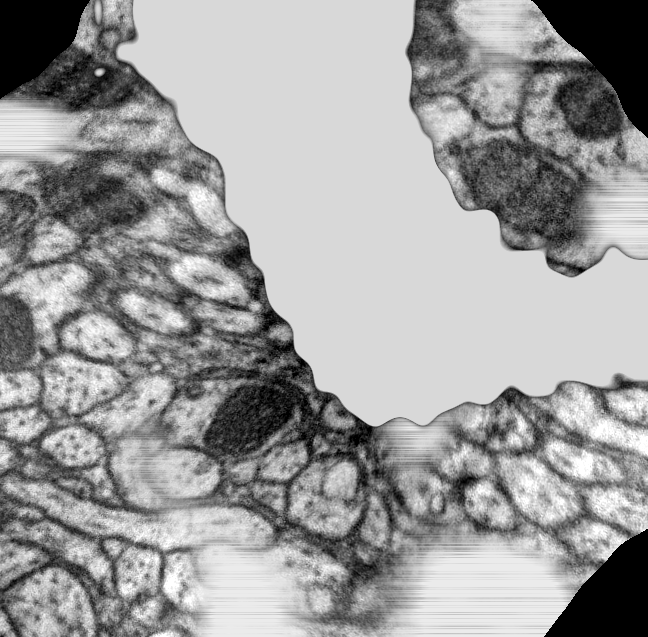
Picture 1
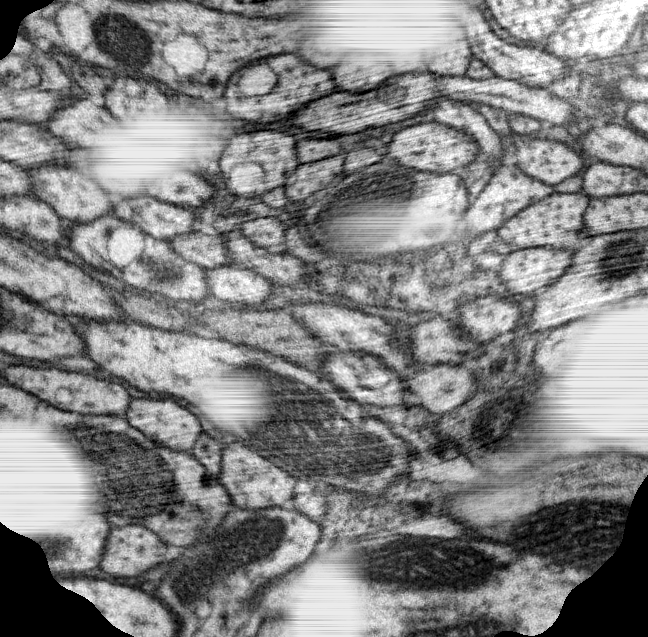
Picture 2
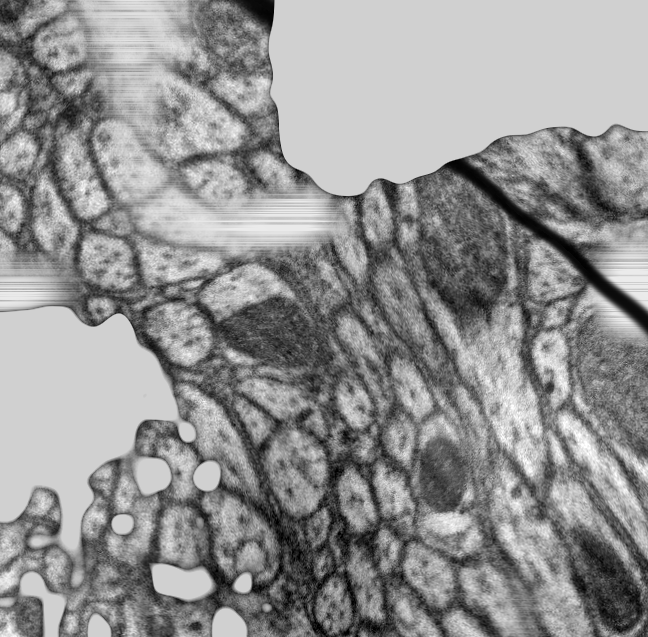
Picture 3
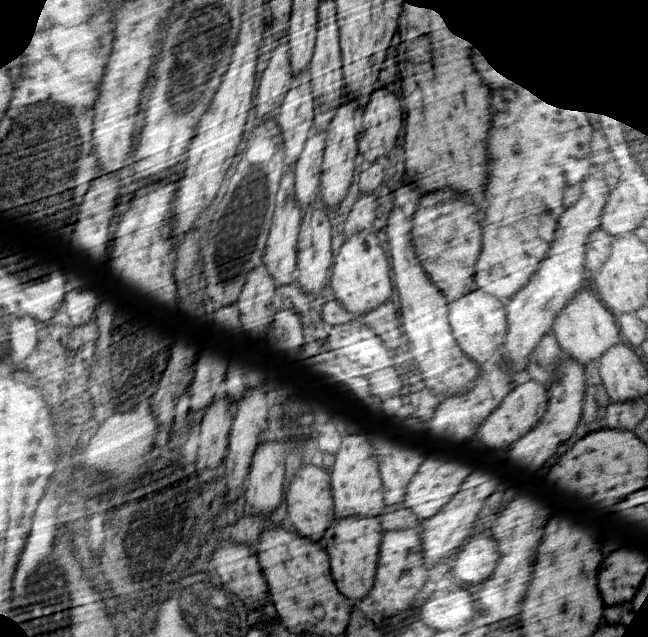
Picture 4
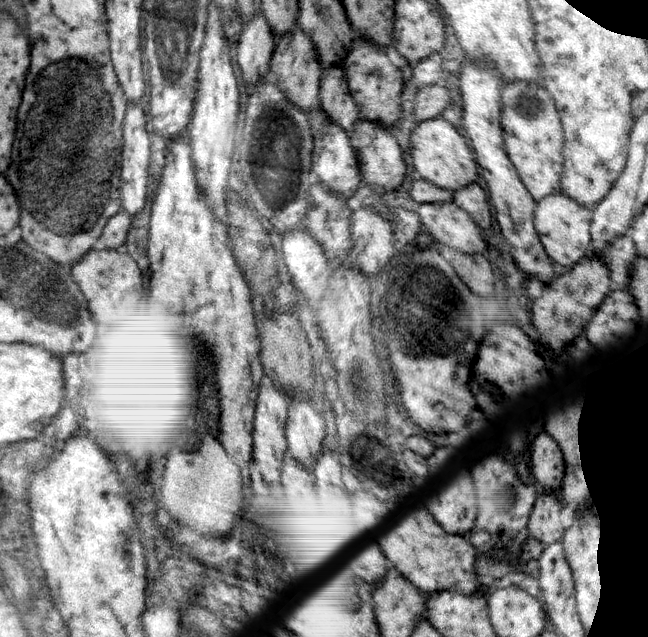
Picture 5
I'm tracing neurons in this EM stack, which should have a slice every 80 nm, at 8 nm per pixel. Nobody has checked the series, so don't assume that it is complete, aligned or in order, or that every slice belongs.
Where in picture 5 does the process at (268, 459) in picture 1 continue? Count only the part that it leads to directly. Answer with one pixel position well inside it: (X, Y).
(452, 224)

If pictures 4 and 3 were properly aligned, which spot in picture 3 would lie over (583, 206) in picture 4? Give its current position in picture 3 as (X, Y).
(138, 622)

